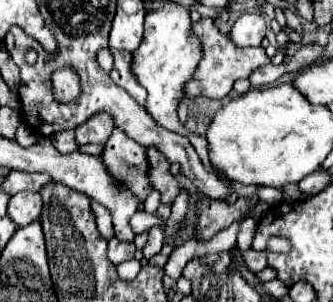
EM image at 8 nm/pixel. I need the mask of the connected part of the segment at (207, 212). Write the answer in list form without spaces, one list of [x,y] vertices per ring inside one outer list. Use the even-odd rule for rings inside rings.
[[[239,198],[235,204],[225,204],[221,200],[203,200],[197,230],[201,230],[203,240],[209,240],[215,232],[231,226],[235,220],[243,218],[251,210],[249,198]]]

